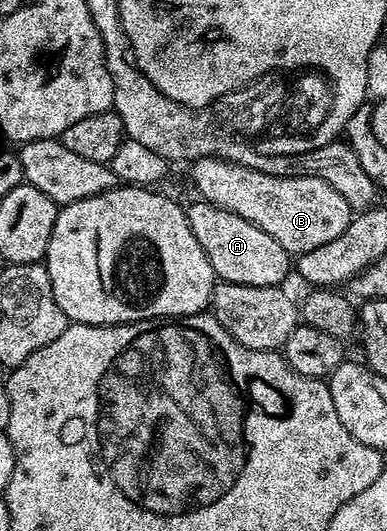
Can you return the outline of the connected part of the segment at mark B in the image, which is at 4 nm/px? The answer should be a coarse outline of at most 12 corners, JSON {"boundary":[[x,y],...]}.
{"boundary":[[193,160],[199,199],[254,222],[290,254],[350,226],[322,178]]}

